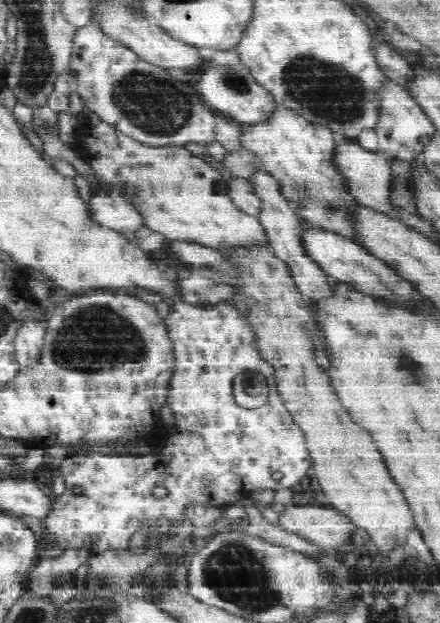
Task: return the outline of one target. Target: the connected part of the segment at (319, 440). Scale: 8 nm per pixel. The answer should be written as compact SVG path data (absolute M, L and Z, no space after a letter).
M269 245L251 251L231 251L229 258L242 268L242 277L229 281L236 291L231 301L251 320L261 356L275 366L281 398L305 432L310 459L325 500L345 512L357 527L365 529L371 544L383 555L391 555L391 551L399 547L405 551L409 533L417 529L413 511L403 489L389 473L383 455L371 441L369 431L347 417L347 411L330 386L330 378L314 361L312 343L300 329L301 324L312 321L309 304L295 289L287 266Z

